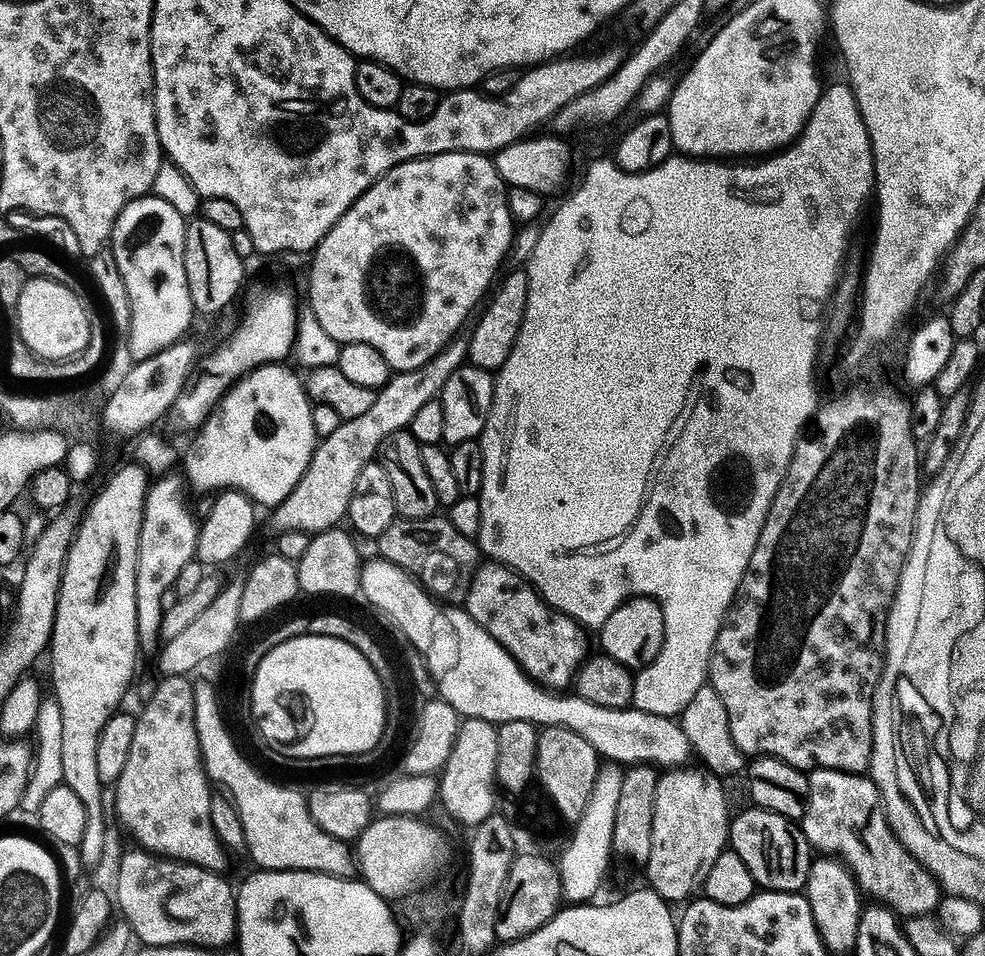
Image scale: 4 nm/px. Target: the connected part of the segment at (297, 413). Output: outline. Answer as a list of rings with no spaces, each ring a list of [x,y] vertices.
[[[278,363],[268,364],[264,368],[256,368],[251,374],[244,377],[243,380],[239,380],[239,382],[220,399],[220,404],[212,411],[212,416],[204,423],[203,428],[195,433],[196,441],[189,446],[188,452],[186,448],[182,456],[182,468],[188,471],[186,480],[192,488],[194,486],[200,492],[212,492],[211,494],[219,494],[227,491],[242,492],[245,496],[251,498],[253,504],[257,506],[263,506],[263,504],[265,504],[268,510],[275,510],[280,504],[290,498],[291,492],[294,491],[295,487],[301,482],[307,472],[307,468],[311,464],[312,456],[317,450],[318,437],[314,430],[314,418],[312,417],[314,404],[308,397],[305,381],[301,378],[299,380],[290,369],[284,367],[288,366],[285,366],[283,363]]]

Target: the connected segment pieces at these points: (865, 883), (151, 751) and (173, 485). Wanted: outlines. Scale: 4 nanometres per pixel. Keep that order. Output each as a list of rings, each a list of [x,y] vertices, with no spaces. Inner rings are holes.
[[[817,770],[808,776],[810,798],[808,809],[802,821],[806,838],[813,849],[820,854],[831,854],[847,864],[856,875],[856,883],[861,893],[867,894],[873,901],[892,909],[901,918],[931,916],[940,907],[942,889],[932,873],[912,855],[912,851],[896,837],[892,823],[888,821],[888,809],[884,806],[884,796],[878,786],[867,775],[852,776],[849,772],[825,772]]]
[[[167,676],[163,677],[160,684],[148,706],[144,712],[137,717],[133,745],[130,746],[129,761],[122,772],[119,782],[114,786],[116,792],[116,812],[123,826],[132,834],[133,838],[139,843],[137,844],[143,851],[150,852],[158,858],[176,860],[181,864],[197,865],[199,868],[210,869],[212,872],[225,873],[227,851],[217,832],[214,830],[213,824],[213,802],[212,797],[214,790],[211,781],[208,779],[208,773],[204,769],[204,762],[201,758],[201,744],[198,742],[197,724],[196,724],[196,694],[197,689],[192,686],[192,680],[184,676]]]
[[[175,474],[159,477],[147,494],[146,510],[139,544],[139,566],[136,571],[136,601],[138,602],[138,632],[141,655],[159,653],[162,648],[161,627],[164,610],[162,597],[167,590],[175,587],[178,576],[188,563],[197,557],[200,541],[200,522],[190,510],[185,481]]]

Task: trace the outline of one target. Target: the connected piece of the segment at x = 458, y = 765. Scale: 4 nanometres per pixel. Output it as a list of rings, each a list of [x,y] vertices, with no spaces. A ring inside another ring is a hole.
[[[464,720],[460,725],[460,736],[456,739],[456,748],[448,760],[440,779],[439,803],[444,803],[444,808],[460,824],[479,826],[487,822],[497,811],[496,796],[492,791],[497,791],[496,755],[498,754],[497,725],[481,720]]]

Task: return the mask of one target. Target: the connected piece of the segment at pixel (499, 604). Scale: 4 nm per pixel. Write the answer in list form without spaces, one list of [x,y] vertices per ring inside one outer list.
[[[481,563],[468,591],[466,611],[520,663],[535,684],[549,690],[571,689],[577,672],[589,659],[589,633],[584,625],[549,606],[532,585],[505,564]]]

